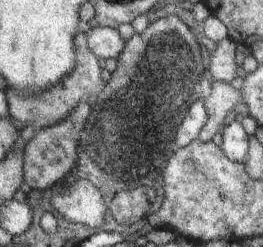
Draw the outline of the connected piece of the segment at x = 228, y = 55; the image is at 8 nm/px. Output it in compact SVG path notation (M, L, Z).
M229 38L221 40L216 50L211 53L209 70L214 78L223 83L231 83L237 77L239 65L236 63L237 50L240 46Z

